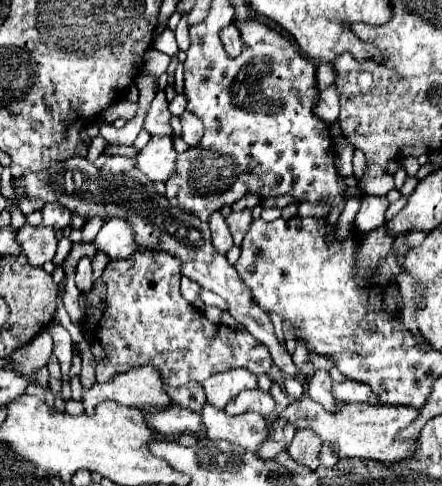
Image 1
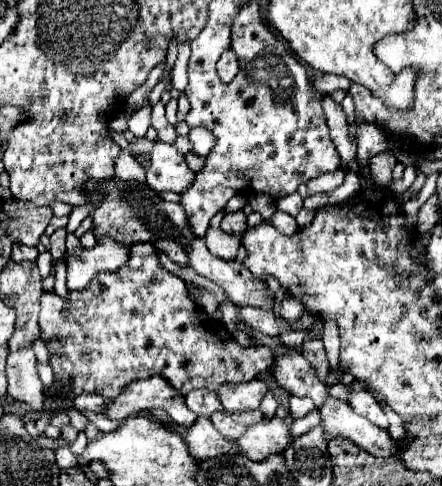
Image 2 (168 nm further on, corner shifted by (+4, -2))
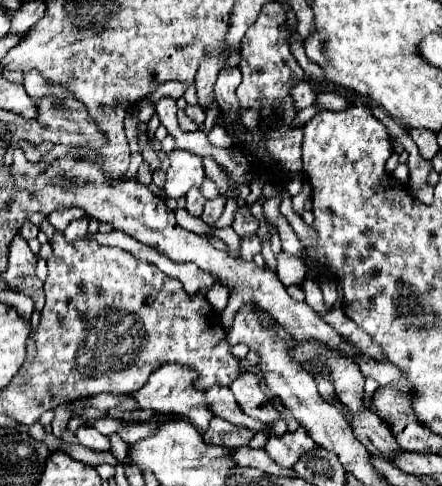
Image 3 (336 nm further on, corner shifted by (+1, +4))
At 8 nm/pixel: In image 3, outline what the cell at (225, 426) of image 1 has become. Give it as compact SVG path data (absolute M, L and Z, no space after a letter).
M303 428L297 432L285 432L281 436L271 434L263 446L269 458L273 458L281 468L291 468L299 460L299 454L311 448L315 448L315 442Z

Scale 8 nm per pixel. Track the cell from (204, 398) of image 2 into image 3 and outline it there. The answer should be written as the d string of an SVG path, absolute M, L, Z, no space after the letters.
M213 388L205 396L207 396L207 406L215 416L219 416L227 422L233 422L237 426L247 426L255 432L267 430L267 436L271 434L271 430L267 426L263 426L263 422L255 422L255 418L249 418L247 414L243 414L239 410L239 406L237 406L237 402L235 402L229 388Z

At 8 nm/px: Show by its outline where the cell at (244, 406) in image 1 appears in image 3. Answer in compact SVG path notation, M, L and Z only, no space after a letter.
M217 416L211 418L211 424L209 424L207 432L203 434L207 444L219 444L219 446L227 446L227 448L249 444L253 436L255 436L253 430L235 426L235 424L227 422L223 418L217 418Z

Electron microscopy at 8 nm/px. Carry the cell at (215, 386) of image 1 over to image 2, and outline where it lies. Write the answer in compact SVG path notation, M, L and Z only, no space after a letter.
M250 380L236 386L220 386L218 398L224 404L226 412L244 412L244 410L256 410L266 392L268 392L266 382Z

